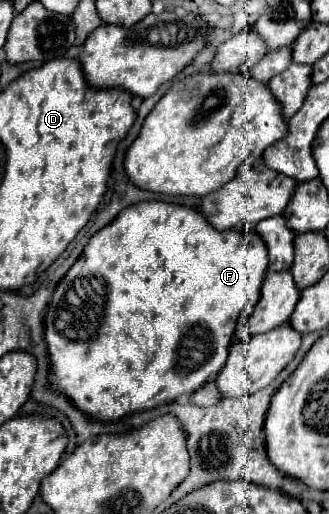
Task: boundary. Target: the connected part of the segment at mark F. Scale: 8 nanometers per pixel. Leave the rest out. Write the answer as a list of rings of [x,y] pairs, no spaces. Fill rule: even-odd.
[[[139,202],[125,208],[111,224],[107,224],[91,242],[87,250],[83,250],[79,262],[71,266],[71,270],[63,276],[55,294],[51,298],[47,316],[45,316],[45,338],[49,346],[49,360],[51,360],[51,386],[63,392],[79,410],[89,414],[97,420],[119,420],[125,414],[141,412],[155,408],[163,402],[173,402],[181,394],[195,392],[209,380],[217,378],[221,372],[231,340],[237,330],[237,320],[247,304],[249,298],[257,298],[261,294],[261,286],[267,272],[267,244],[257,232],[239,232],[239,230],[215,230],[207,216],[199,208],[181,206],[181,204],[167,204],[167,202]]]

